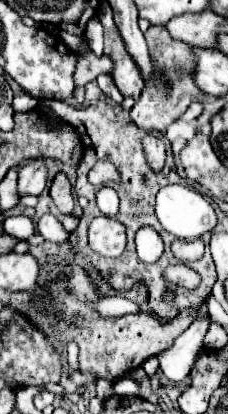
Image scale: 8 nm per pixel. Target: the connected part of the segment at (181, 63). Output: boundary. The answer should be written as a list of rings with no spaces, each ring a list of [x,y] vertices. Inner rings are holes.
[[[150,26],[144,32],[144,36],[146,36],[146,42],[150,48],[150,56],[152,56],[158,72],[162,72],[162,80],[166,80],[168,86],[166,86],[166,96],[162,96],[162,84],[158,84],[158,88],[154,88],[154,84],[144,86],[140,100],[130,110],[130,118],[138,128],[142,128],[146,132],[156,130],[156,132],[164,134],[168,130],[168,126],[172,122],[176,122],[178,116],[182,116],[192,102],[202,100],[202,92],[198,90],[198,86],[194,84],[194,80],[190,76],[190,68],[194,68],[194,60],[190,60],[190,52],[194,48],[170,38],[170,34],[166,34],[164,26]]]

